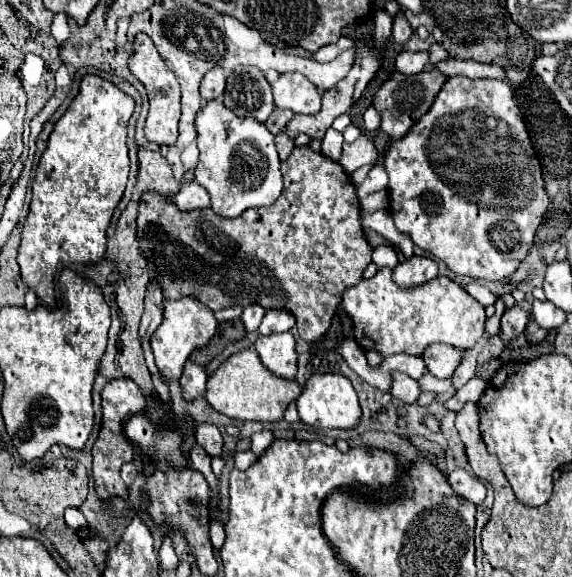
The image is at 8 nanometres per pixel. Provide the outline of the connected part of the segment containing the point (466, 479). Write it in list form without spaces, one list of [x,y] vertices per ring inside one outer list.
[[[454,469],[448,475],[448,483],[452,485],[456,495],[460,495],[462,499],[466,499],[474,505],[480,505],[486,497],[486,487],[476,477],[472,477],[466,469]]]

